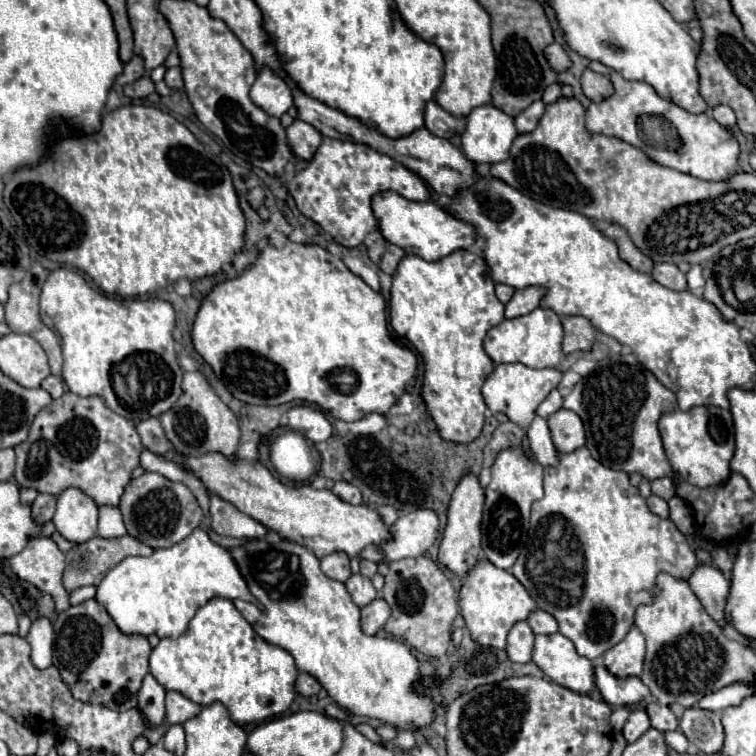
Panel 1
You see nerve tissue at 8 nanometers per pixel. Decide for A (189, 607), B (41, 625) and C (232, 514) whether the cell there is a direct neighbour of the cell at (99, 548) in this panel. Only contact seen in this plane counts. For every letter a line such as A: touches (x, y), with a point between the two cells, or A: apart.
A: touches (120, 562)
B: apart
C: apart

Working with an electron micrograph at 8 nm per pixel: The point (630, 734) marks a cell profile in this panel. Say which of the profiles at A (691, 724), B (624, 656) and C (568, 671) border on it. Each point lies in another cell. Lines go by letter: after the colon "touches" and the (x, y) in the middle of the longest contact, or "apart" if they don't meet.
A: apart
B: apart
C: apart

